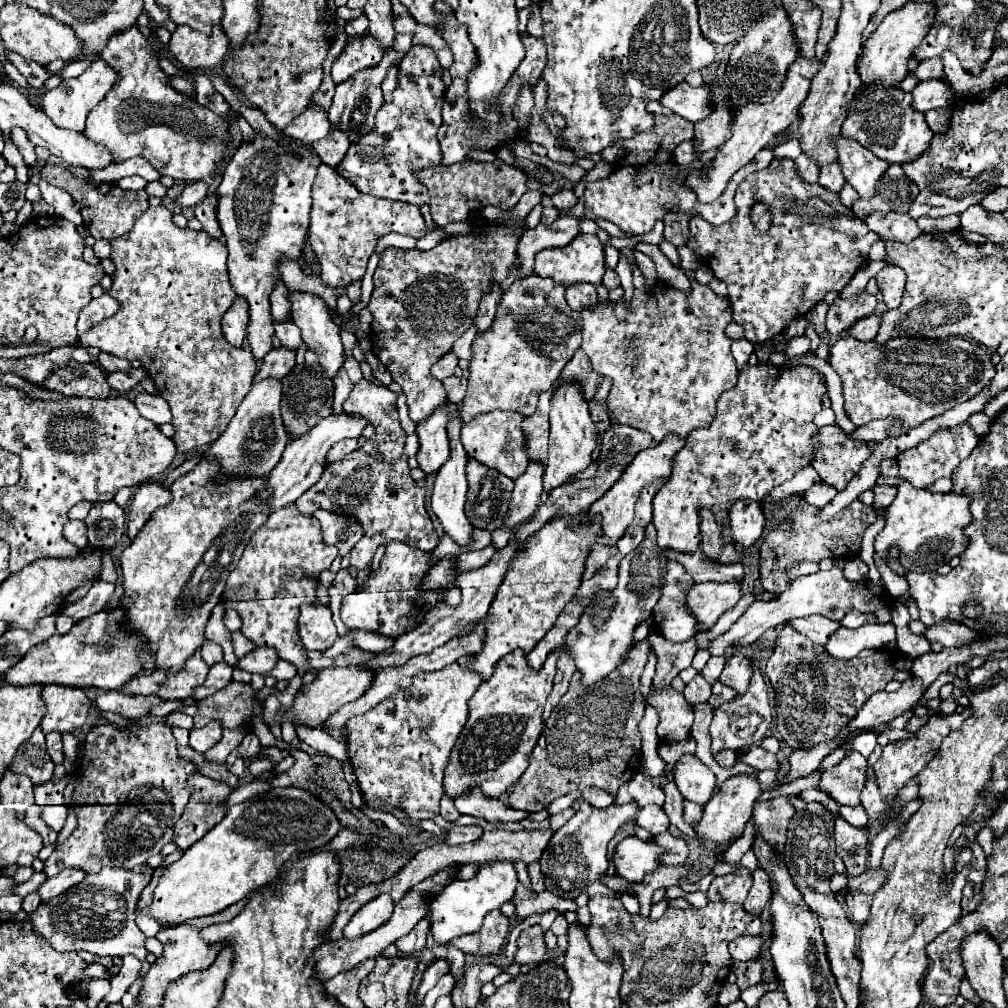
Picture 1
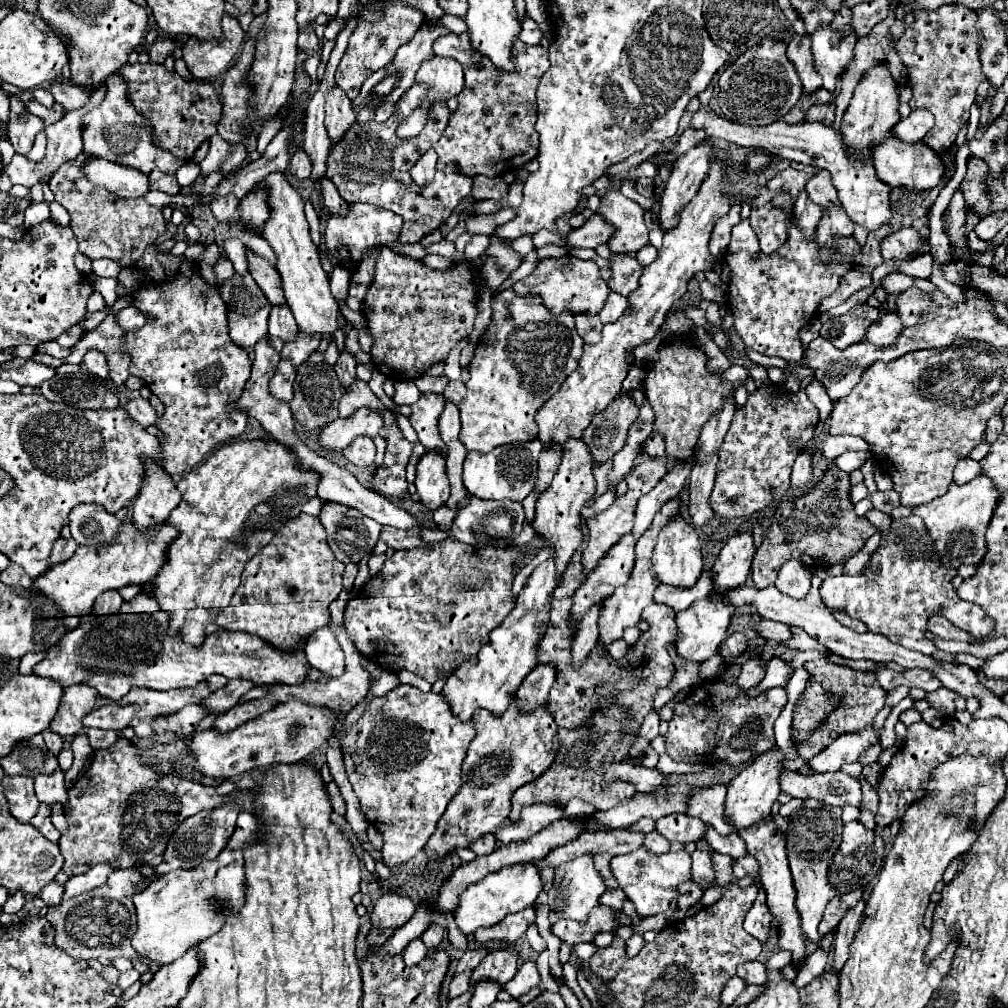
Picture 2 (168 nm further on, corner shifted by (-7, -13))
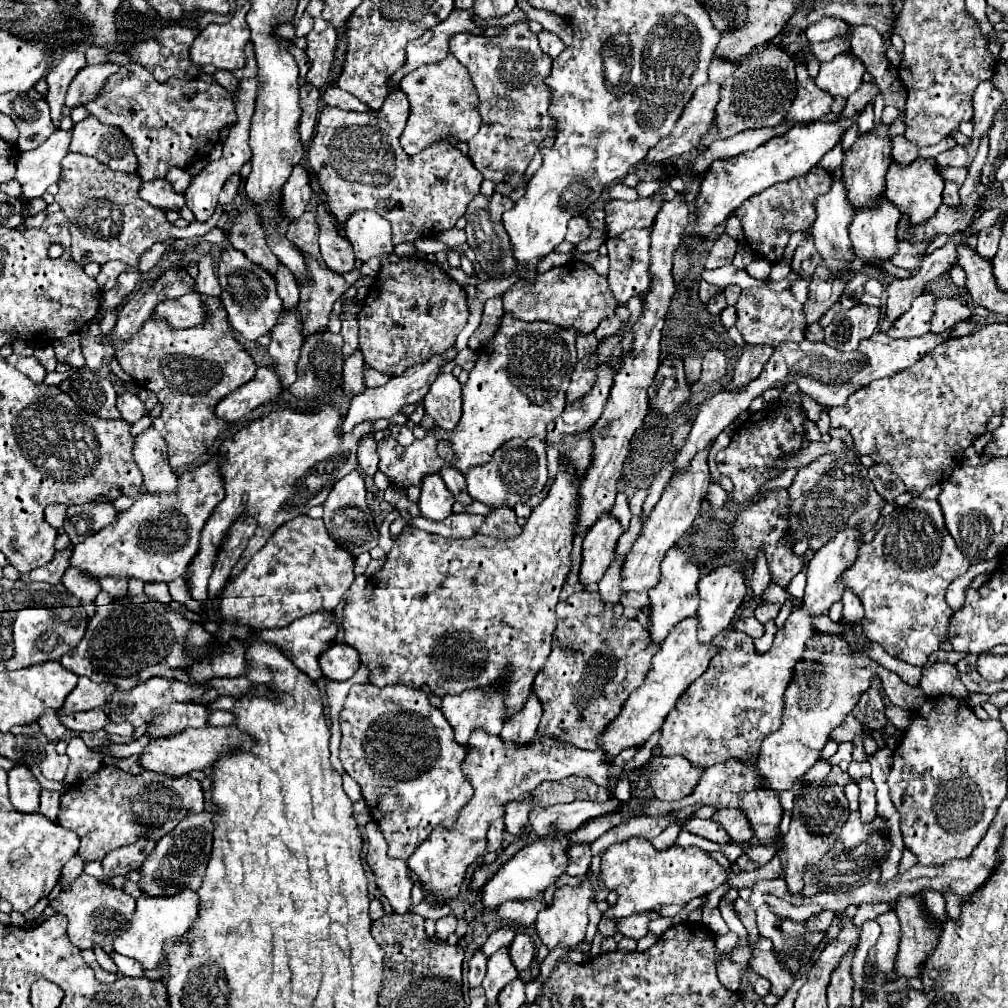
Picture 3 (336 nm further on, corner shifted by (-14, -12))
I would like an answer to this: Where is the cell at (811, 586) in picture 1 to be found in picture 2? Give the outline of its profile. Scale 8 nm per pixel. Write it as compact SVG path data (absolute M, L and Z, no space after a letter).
M909 515L893 519L889 539L881 541L881 547L873 553L873 559L863 575L839 575L827 577L821 585L821 601L831 613L843 611L849 617L863 621L869 631L883 633L893 643L899 643L907 649L921 651L931 655L937 651L937 645L925 639L927 619L933 613L947 615L957 627L973 635L975 639L987 639L993 631L993 619L973 603L959 599L957 591L951 585L951 579L957 575L951 567L941 567L937 561L931 561L933 541L925 531L923 519Z

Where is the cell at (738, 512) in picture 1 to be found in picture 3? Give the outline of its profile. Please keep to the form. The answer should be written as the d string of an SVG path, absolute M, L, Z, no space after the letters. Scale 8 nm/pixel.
M726 564L720 566L718 570L712 570L712 574L702 576L698 582L698 594L700 594L700 608L698 608L698 638L702 644L708 644L718 632L726 630L736 614L736 610L742 604L742 598L746 594L746 584L744 584L744 564Z

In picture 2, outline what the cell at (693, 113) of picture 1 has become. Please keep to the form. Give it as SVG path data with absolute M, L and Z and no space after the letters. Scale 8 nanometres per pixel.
M699 107L693 113L691 127L703 129L707 137L721 137L729 143L749 147L749 149L767 149L789 161L799 161L819 169L827 169L831 173L833 185L839 191L839 201L845 213L851 217L853 223L863 225L867 231L873 231L891 219L891 211L889 211L891 187L887 183L881 183L881 179L877 179L877 171L871 159L853 159L853 155L849 155L849 147L845 147L841 133L835 131L833 127L827 127L823 123L807 123L807 121L797 125L777 121L765 127L751 127L741 123L729 123L729 119L713 113L709 107Z

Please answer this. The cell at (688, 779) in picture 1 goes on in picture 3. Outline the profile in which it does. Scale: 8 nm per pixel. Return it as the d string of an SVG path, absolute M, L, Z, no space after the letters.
M718 810L712 818L726 828L732 842L748 842L754 836L752 826L748 826L748 818L744 818L740 810Z

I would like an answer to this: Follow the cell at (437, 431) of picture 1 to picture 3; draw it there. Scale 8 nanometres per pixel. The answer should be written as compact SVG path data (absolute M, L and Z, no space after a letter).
M430 474L422 482L422 492L418 500L420 514L430 520L444 520L452 512L454 498L450 490L444 486L442 478L438 474Z

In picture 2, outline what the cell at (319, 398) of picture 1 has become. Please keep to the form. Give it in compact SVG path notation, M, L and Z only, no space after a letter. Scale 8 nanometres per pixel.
M313 353L299 369L297 369L297 379L293 383L295 389L295 397L289 403L295 421L299 421L307 431L315 431L315 429L323 429L327 423L331 423L333 419L339 417L339 401L341 395L345 393L345 389L341 387L335 371L331 365L327 365L323 361L321 353Z

